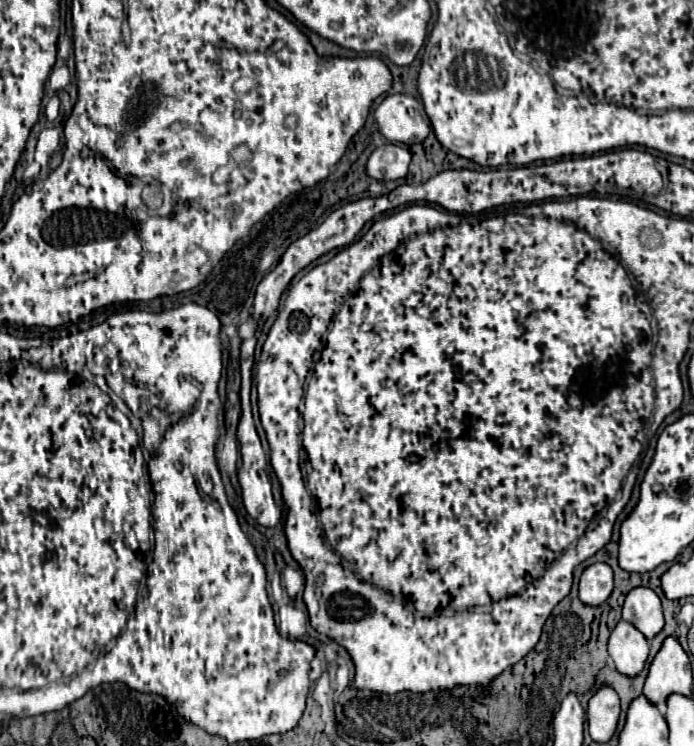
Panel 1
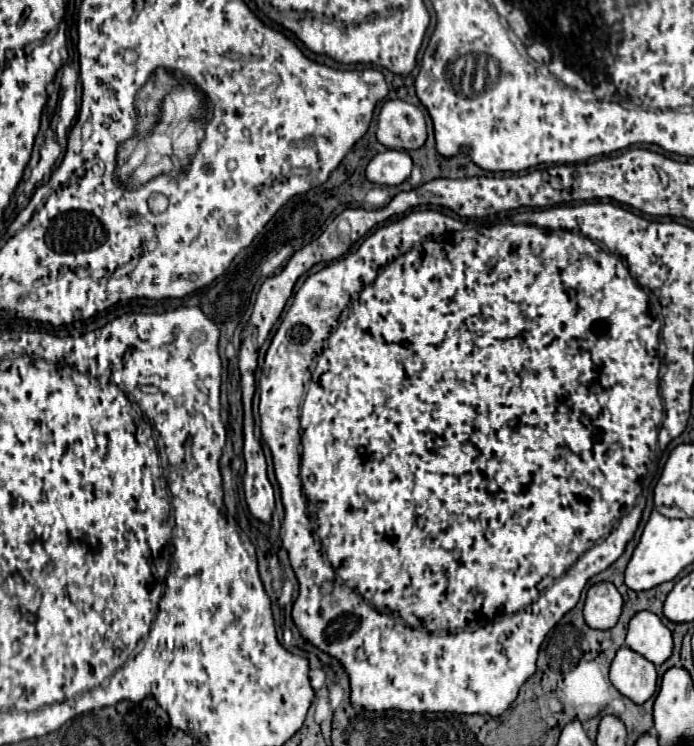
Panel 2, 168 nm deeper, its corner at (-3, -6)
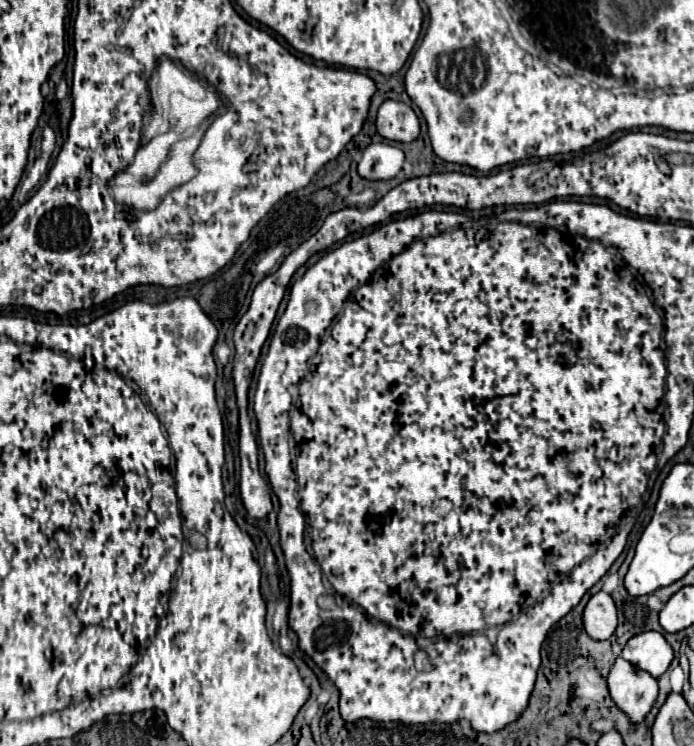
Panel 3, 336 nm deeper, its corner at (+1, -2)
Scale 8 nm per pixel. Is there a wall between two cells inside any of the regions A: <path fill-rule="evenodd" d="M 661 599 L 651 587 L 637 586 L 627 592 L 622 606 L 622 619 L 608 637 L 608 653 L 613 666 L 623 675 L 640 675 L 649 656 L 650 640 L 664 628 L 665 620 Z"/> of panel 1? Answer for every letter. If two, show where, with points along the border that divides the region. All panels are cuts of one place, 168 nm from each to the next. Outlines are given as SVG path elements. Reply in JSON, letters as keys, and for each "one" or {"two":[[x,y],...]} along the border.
{"A":{"two":[[622,618],[631,622],[649,640]]}}

